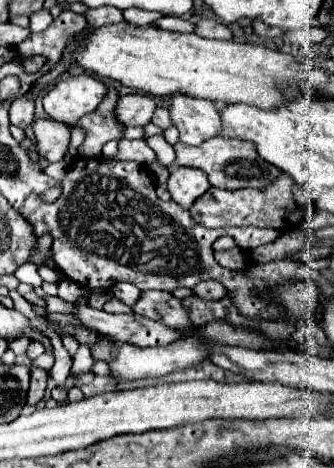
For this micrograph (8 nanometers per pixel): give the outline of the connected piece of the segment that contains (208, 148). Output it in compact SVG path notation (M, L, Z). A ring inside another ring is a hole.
M211 137L207 141L203 141L197 147L191 145L183 145L177 143L175 145L175 161L173 165L177 167L195 167L201 169L203 173L207 173L207 179L213 187L219 189L241 189L241 187L263 187L269 185L275 177L281 175L279 169L275 169L273 165L267 165L257 153L255 149L251 149L251 145L247 145L245 141L235 141L235 139L223 139L223 137Z

